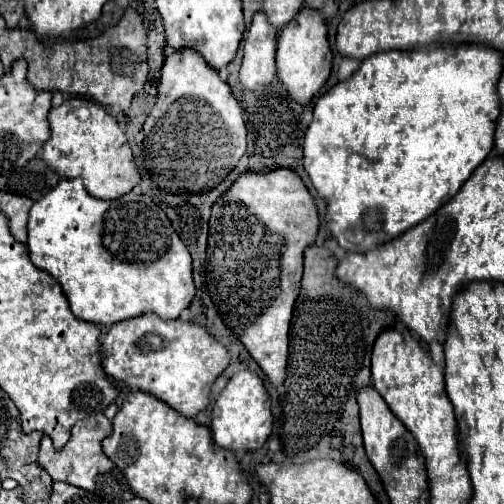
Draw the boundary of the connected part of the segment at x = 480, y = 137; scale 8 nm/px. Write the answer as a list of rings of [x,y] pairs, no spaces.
[[[446,44],[436,48],[422,48],[412,52],[390,50],[384,54],[374,54],[362,62],[362,66],[344,82],[338,82],[330,92],[322,94],[314,106],[314,120],[306,130],[304,140],[304,168],[316,188],[318,196],[326,202],[326,224],[330,236],[338,240],[338,244],[348,252],[364,252],[372,250],[380,244],[392,242],[398,234],[404,234],[412,226],[424,222],[424,218],[432,216],[444,202],[448,202],[468,180],[468,176],[486,160],[494,146],[494,126],[500,114],[498,96],[496,96],[496,82],[502,72],[502,54],[486,48],[486,46],[464,46],[464,44]]]

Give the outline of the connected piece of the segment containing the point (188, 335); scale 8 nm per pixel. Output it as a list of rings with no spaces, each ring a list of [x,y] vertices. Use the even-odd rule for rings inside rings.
[[[144,314],[140,318],[130,318],[114,324],[102,342],[100,354],[102,354],[102,368],[108,378],[128,386],[132,392],[142,390],[156,396],[158,400],[166,402],[170,408],[174,408],[178,414],[186,418],[194,418],[198,412],[202,412],[208,406],[210,386],[230,362],[228,350],[220,342],[216,342],[202,326],[182,320],[166,322],[160,320],[156,314]]]

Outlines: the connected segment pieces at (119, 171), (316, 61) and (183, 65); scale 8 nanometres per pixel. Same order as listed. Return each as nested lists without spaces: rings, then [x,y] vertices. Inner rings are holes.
[[[70,98],[62,106],[50,110],[48,122],[52,134],[42,146],[42,160],[62,178],[66,180],[82,178],[88,194],[102,200],[116,200],[122,194],[128,194],[140,182],[140,174],[134,164],[126,134],[102,106],[94,104],[92,100]],[[78,106],[86,106],[88,110],[86,120],[80,120],[72,112],[72,108]]]
[[[302,8],[296,14],[296,18],[292,18],[292,22],[282,28],[278,36],[278,48],[276,48],[278,80],[282,82],[284,88],[288,88],[288,94],[292,94],[296,102],[308,104],[330,76],[330,56],[332,50],[328,46],[328,30],[324,18],[314,10]]]
[[[178,50],[166,56],[162,76],[158,82],[156,106],[144,122],[144,142],[142,142],[142,166],[148,170],[150,180],[172,194],[182,194],[184,190],[192,194],[204,194],[218,186],[238,164],[246,152],[246,128],[242,120],[242,110],[230,92],[230,86],[220,80],[218,72],[210,68],[200,54],[194,50]]]

